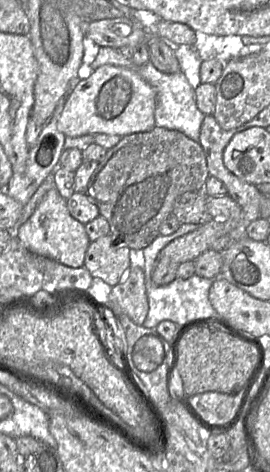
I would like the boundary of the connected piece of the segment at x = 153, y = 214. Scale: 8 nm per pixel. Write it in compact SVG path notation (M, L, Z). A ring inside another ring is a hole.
M155 126L147 132L121 137L115 146L106 151L93 177L97 176L118 150L129 145L139 147L139 158L117 198L107 203L98 202L95 197L90 201L97 206L100 216L107 220L109 234L136 253L149 246L160 235L160 225L172 215L176 199L186 192L203 191L210 175L199 142L180 131Z

